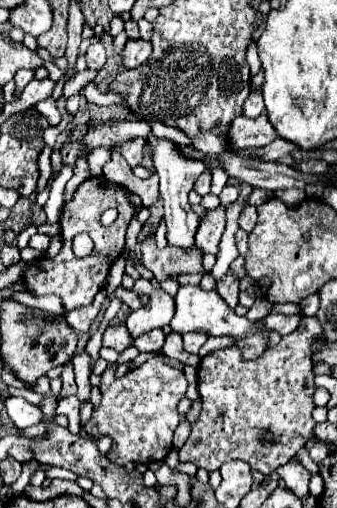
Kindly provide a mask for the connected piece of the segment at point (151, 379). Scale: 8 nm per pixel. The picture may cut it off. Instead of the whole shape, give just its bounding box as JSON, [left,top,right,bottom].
[84,358,188,466]

